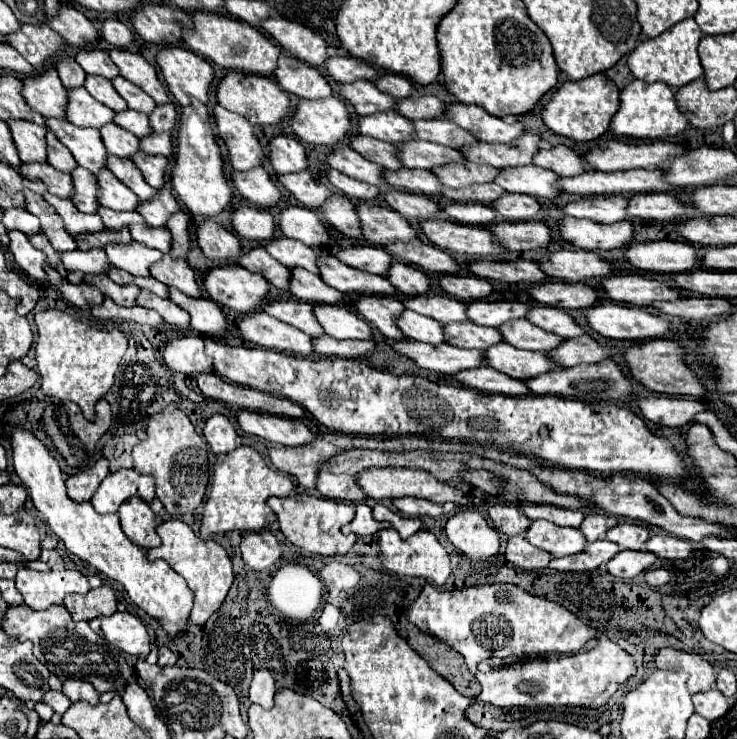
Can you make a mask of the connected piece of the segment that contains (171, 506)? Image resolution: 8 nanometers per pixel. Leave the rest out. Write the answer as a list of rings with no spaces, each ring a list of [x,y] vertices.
[[[169,404],[165,410],[151,416],[147,426],[147,438],[133,448],[131,456],[137,472],[155,478],[157,498],[173,518],[193,512],[203,502],[209,478],[207,444],[195,432],[195,426],[187,418],[187,414],[181,412],[175,404]]]

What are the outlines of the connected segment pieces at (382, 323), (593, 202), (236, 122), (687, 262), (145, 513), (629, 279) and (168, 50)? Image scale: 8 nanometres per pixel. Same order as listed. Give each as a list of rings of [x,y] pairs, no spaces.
[[[361,296],[353,302],[357,314],[361,314],[369,324],[373,324],[383,336],[401,340],[401,330],[397,328],[395,320],[405,310],[401,300],[393,296]]]
[[[589,196],[579,198],[577,202],[569,202],[563,206],[565,216],[575,218],[589,218],[601,224],[613,224],[621,222],[625,218],[625,196]]]
[[[221,106],[213,108],[213,116],[217,122],[217,134],[227,146],[227,158],[235,170],[249,170],[261,164],[263,148],[253,132],[253,126]]]
[[[647,242],[633,244],[625,252],[625,260],[643,272],[659,272],[659,274],[677,274],[695,268],[695,252],[697,248],[687,242]]]
[[[133,496],[125,504],[121,504],[119,518],[121,518],[121,528],[125,536],[139,548],[149,550],[149,548],[161,546],[161,540],[155,532],[157,528],[155,514],[149,508],[149,504],[145,504],[141,498]]]
[[[627,274],[627,276],[607,276],[601,282],[605,296],[613,302],[633,304],[633,306],[649,306],[655,300],[679,300],[681,292],[677,288],[667,288],[663,282]]]
[[[165,46],[157,52],[155,60],[177,102],[189,104],[189,100],[185,100],[185,96],[189,96],[207,104],[215,72],[201,56],[181,46]]]

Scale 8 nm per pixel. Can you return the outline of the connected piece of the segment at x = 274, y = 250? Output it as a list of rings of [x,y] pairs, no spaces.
[[[275,238],[271,242],[265,244],[265,250],[277,258],[281,264],[285,264],[287,268],[293,268],[293,266],[299,266],[299,268],[305,268],[309,272],[317,272],[317,254],[313,248],[301,244],[299,240],[291,240],[291,238]]]

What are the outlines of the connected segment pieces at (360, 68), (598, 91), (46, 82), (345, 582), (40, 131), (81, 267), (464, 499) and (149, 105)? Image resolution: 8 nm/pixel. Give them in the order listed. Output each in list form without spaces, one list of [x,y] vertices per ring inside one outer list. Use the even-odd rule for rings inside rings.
[[[329,56],[325,62],[327,74],[335,82],[353,82],[353,80],[375,80],[377,72],[371,64],[353,58],[353,56]]]
[[[593,74],[577,82],[565,82],[547,102],[543,110],[543,122],[559,136],[589,142],[603,136],[609,130],[609,122],[619,110],[619,88],[605,74]]]
[[[53,66],[45,68],[37,76],[25,76],[21,82],[23,82],[21,94],[29,104],[29,108],[37,110],[41,116],[65,118],[67,90],[61,84],[57,70]]]
[[[329,562],[319,570],[319,578],[329,590],[349,590],[359,582],[359,572],[341,562]]]
[[[7,120],[21,162],[45,162],[45,128],[29,120]]]
[[[91,248],[87,252],[83,250],[65,252],[61,254],[61,260],[67,270],[67,280],[71,284],[83,282],[83,274],[105,274],[105,268],[109,266],[103,248]]]
[[[365,468],[355,476],[355,482],[359,484],[359,488],[365,492],[367,498],[373,500],[383,500],[383,498],[401,498],[401,496],[413,496],[413,498],[425,498],[431,502],[455,502],[455,504],[471,504],[471,494],[461,490],[461,488],[453,488],[447,486],[443,482],[439,482],[437,478],[433,478],[427,470],[419,470],[419,468]]]
[[[115,76],[111,82],[113,82],[113,88],[119,92],[119,96],[127,102],[127,106],[131,110],[139,110],[139,112],[149,114],[155,108],[153,98],[149,94],[141,92],[141,88],[137,88],[133,82],[125,80],[123,76]]]

